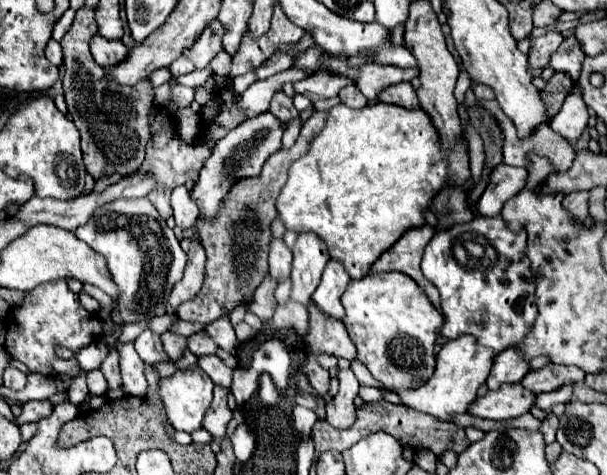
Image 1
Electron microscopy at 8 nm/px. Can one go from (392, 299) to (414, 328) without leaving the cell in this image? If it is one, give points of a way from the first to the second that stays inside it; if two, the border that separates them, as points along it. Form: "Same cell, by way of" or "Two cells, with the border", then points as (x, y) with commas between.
Same cell, by way of (395, 316)

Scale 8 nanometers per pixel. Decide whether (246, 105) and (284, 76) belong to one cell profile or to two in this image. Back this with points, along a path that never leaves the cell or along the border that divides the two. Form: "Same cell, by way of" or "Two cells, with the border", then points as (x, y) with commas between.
Same cell, by way of (264, 89)

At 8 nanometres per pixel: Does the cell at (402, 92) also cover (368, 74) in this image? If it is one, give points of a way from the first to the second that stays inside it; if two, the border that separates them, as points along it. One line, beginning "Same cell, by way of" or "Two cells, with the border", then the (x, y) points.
Two cells, with the border (377, 98), (377, 95), (383, 89), (397, 83), (411, 82), (412, 87), (416, 90)

